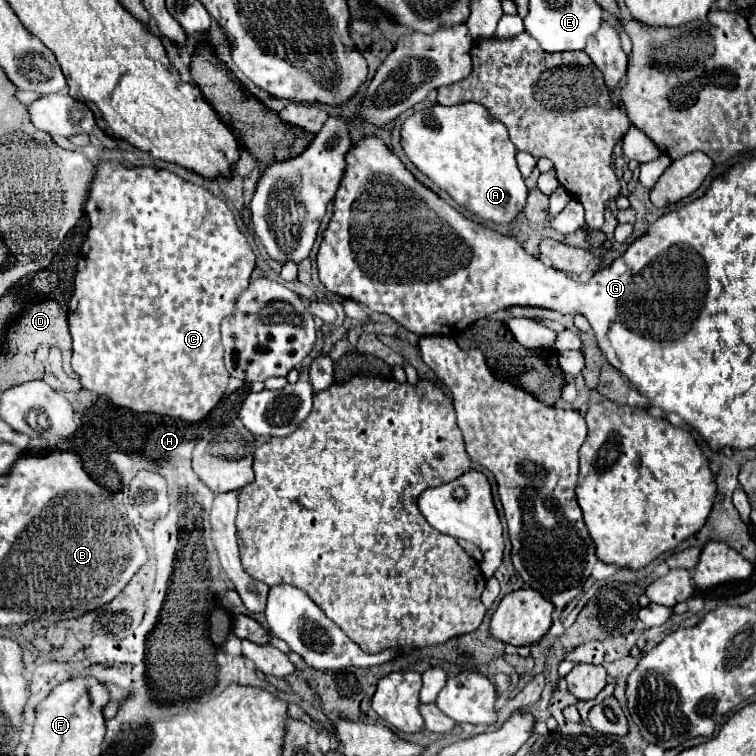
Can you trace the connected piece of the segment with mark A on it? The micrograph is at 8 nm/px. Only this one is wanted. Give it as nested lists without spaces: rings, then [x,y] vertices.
[[[474,102],[456,106],[434,104],[430,108],[416,110],[402,124],[402,148],[410,158],[410,162],[420,172],[424,172],[436,186],[440,186],[452,200],[456,200],[456,204],[464,206],[466,210],[484,220],[496,224],[508,224],[526,206],[528,188],[516,166],[516,148],[508,138],[508,130],[500,120],[492,118],[490,112],[480,104]]]

